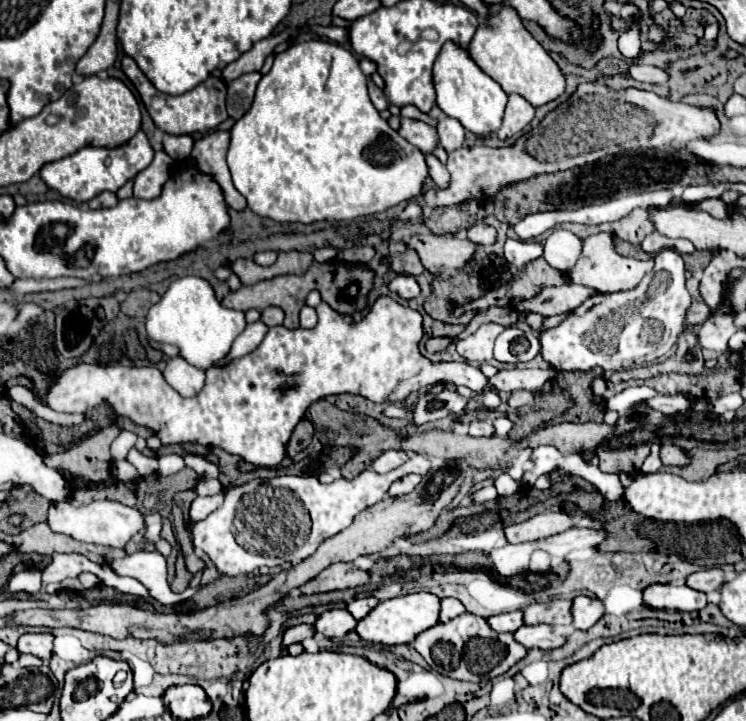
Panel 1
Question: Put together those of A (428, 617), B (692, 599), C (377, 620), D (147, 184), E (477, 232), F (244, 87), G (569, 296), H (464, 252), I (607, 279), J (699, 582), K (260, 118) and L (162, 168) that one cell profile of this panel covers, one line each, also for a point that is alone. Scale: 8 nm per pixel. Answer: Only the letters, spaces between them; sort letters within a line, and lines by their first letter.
A C
B
D L
E
F
G
H
I
J
K

